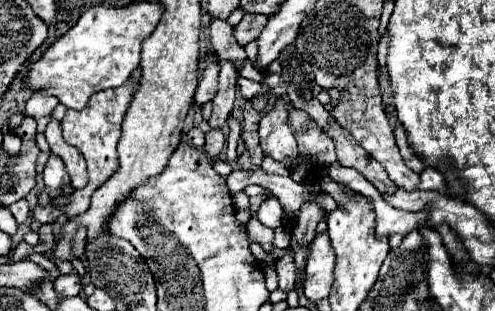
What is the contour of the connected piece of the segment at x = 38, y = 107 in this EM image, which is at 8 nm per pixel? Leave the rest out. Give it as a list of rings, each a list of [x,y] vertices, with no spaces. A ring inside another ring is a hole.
[[[45,90],[33,92],[33,96],[27,100],[25,112],[27,112],[27,116],[37,120],[37,132],[45,132],[45,126],[51,122],[51,118],[53,118],[51,114],[57,104],[59,104],[59,100],[55,96],[49,96]]]

